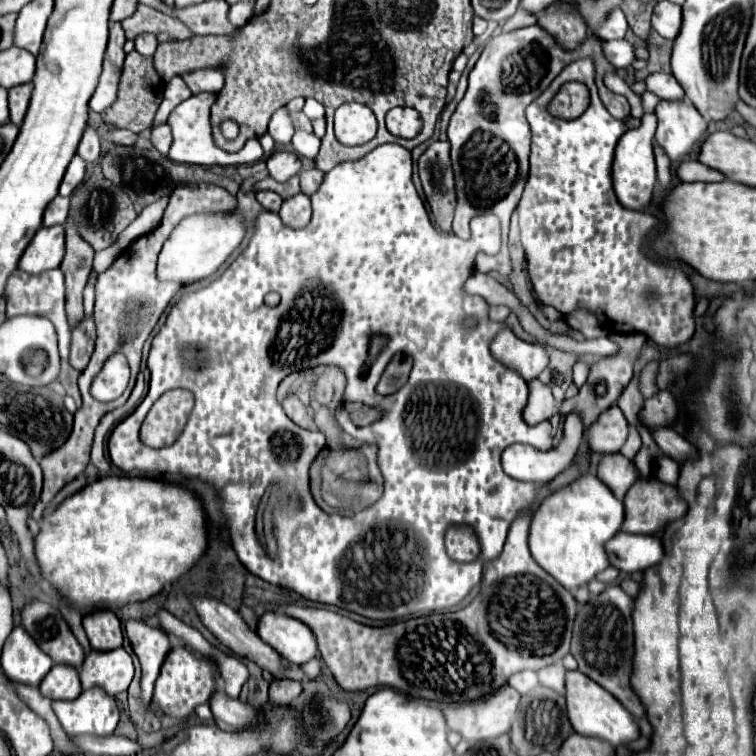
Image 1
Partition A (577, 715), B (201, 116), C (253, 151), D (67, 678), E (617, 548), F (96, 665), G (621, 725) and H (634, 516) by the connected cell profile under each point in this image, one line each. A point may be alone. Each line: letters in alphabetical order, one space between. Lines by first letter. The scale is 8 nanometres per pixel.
A G
B C
D
E
F
H

